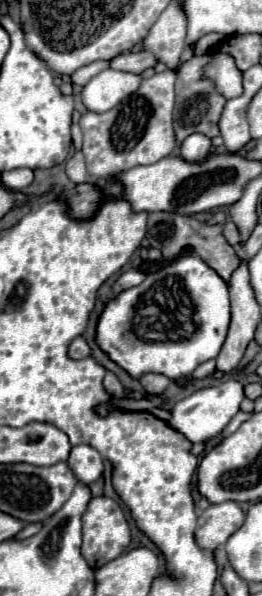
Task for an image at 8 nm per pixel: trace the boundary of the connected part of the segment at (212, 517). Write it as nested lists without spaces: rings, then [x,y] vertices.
[[[222,502],[210,504],[202,516],[198,518],[196,526],[196,544],[202,550],[216,550],[224,546],[226,540],[242,526],[244,512],[236,502]]]

